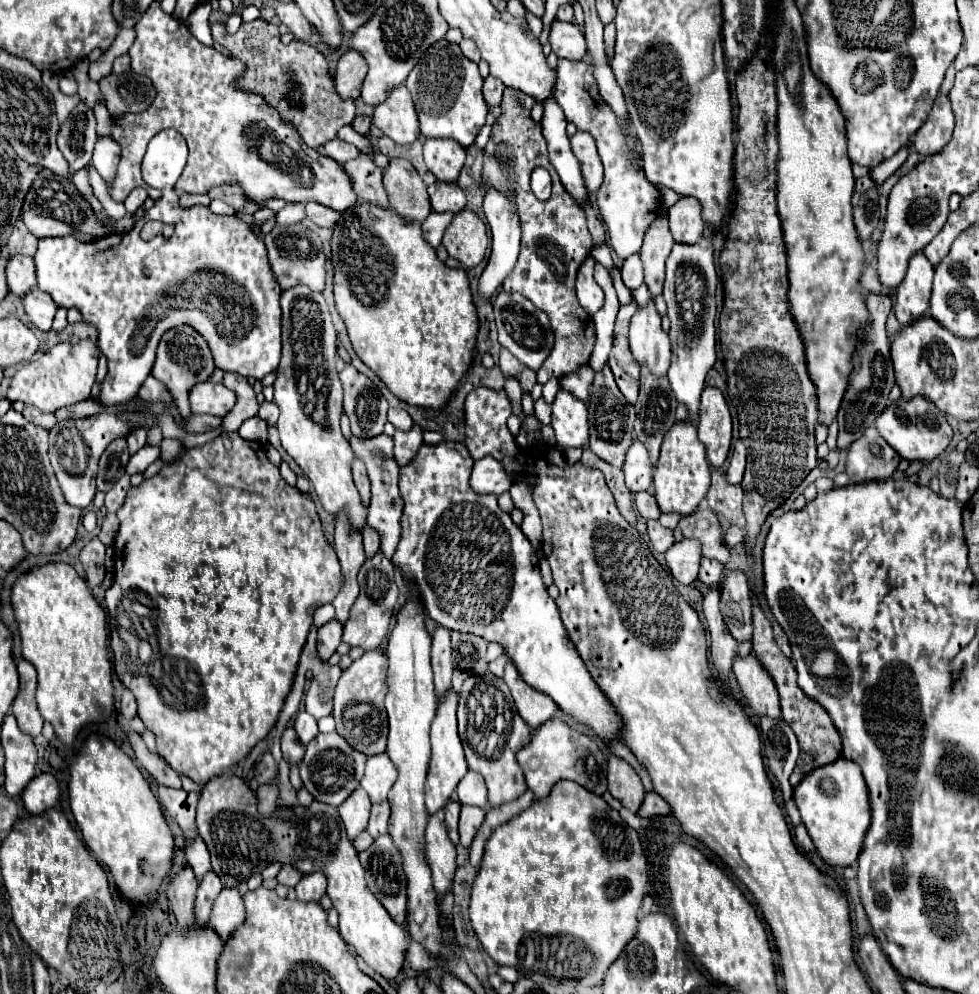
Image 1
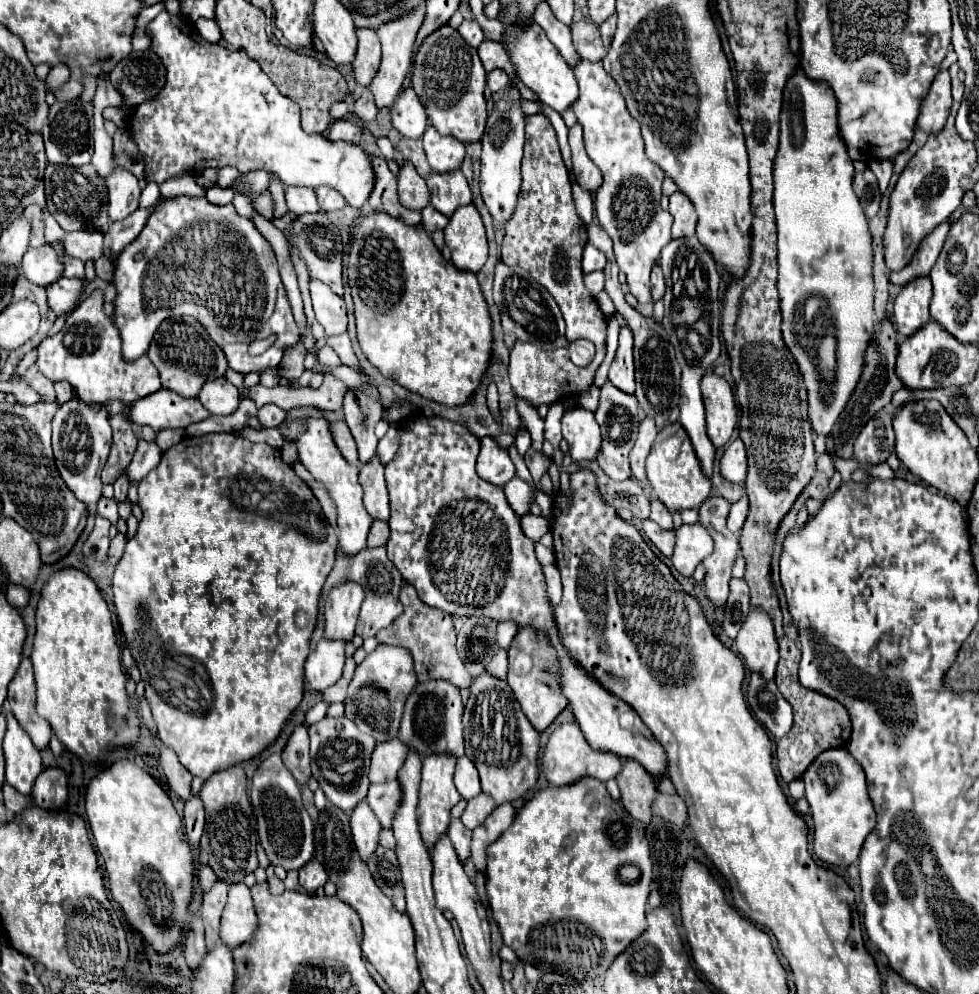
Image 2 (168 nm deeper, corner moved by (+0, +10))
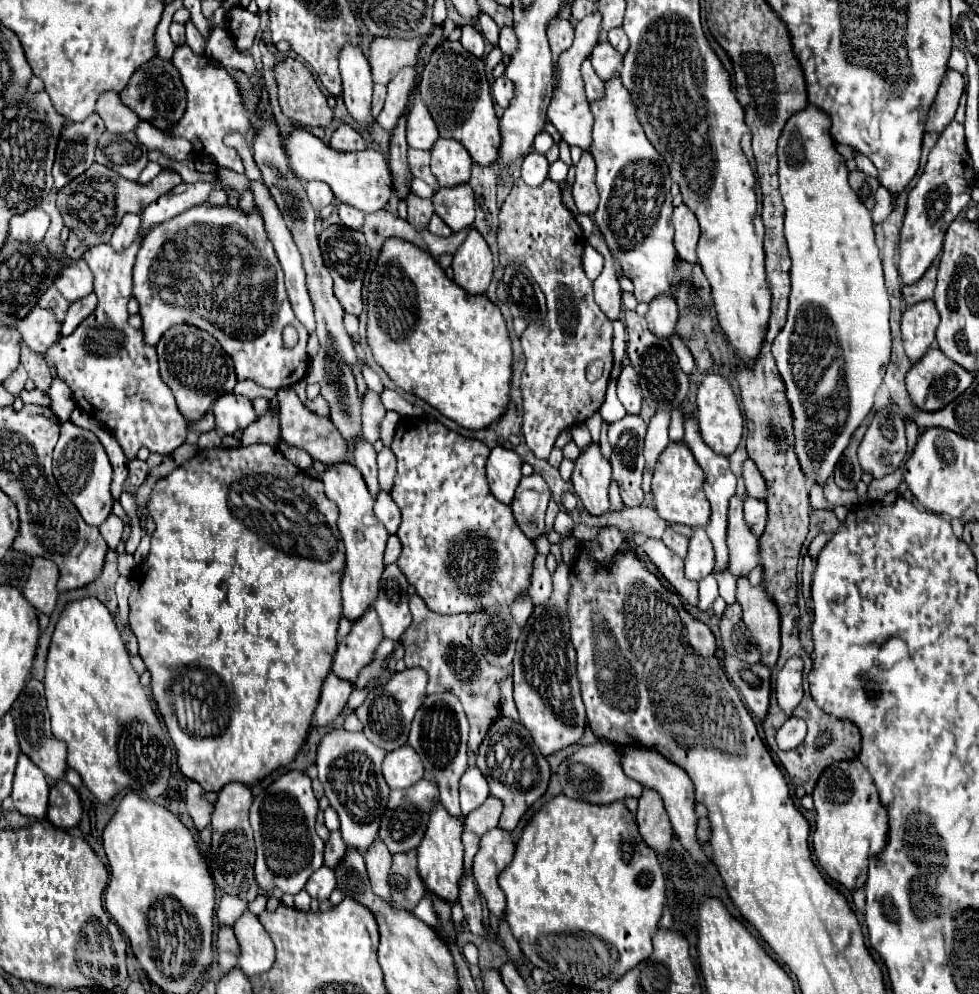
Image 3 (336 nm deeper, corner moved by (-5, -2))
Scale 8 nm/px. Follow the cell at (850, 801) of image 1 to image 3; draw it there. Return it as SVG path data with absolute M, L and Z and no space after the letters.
M839 761L827 767L813 791L817 827L813 835L813 849L817 855L817 863L825 869L825 873L845 885L847 889L859 889L867 879L867 863L873 855L881 853L887 843L887 811L879 803L877 789L871 781L867 769L857 761Z

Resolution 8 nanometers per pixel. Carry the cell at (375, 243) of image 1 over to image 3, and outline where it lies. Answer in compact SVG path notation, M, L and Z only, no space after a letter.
M389 237L383 243L379 257L377 257L377 263L375 263L375 271L367 271L363 285L365 285L365 297L367 297L365 301L367 301L367 317L369 317L369 321L367 321L367 343L371 347L375 361L381 365L381 369L389 375L389 379L397 387L401 387L405 393L411 393L411 395L423 399L425 403L429 403L431 407L441 411L447 419L451 419L451 421L455 421L455 423L459 423L461 427L467 427L467 429L483 429L489 423L493 423L501 417L501 413L505 411L507 401L509 401L513 353L511 353L511 341L509 341L509 335L507 335L505 319L503 319L497 305L493 305L485 295L471 295L471 293L465 293L465 289L459 289L459 285L455 285L455 281L451 281L445 275L445 271L439 267L439 263L427 251L423 251L421 247L417 247L409 241L397 239L397 237Z

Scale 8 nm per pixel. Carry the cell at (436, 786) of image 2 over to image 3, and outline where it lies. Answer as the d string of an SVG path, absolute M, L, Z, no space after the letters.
M435 801L431 805L429 811L429 823L423 835L423 841L417 849L417 857L419 857L419 875L423 877L423 881L429 885L429 889L433 889L433 893L437 893L439 897L447 899L447 901L457 901L457 883L459 877L463 875L463 845L461 845L461 833L463 833L463 821L455 815L451 815L441 801Z

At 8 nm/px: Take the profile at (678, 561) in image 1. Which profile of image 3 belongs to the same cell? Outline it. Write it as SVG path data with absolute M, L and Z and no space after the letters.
M697 527L689 539L689 551L685 557L685 577L691 581L701 581L715 567L715 551L711 539L703 527Z

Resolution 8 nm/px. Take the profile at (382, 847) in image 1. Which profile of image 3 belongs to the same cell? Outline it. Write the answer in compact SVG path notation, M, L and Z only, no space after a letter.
M399 853L393 855L393 865L389 871L391 899L395 907L413 911L419 899L423 899L423 883L417 875L417 853Z

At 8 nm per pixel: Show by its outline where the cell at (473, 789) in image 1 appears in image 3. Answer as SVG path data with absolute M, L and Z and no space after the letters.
M471 765L467 769L467 773L463 773L461 785L459 785L459 795L461 795L461 811L463 811L463 815L471 813L475 807L479 807L489 797L487 781L485 781L483 773L479 773L479 769L475 765Z

